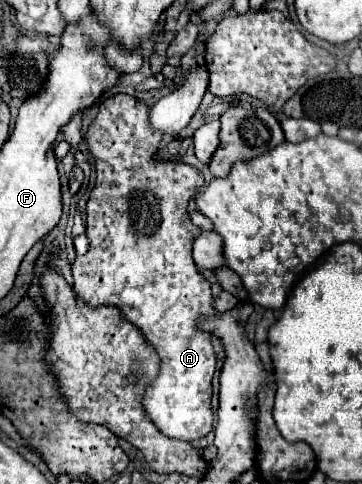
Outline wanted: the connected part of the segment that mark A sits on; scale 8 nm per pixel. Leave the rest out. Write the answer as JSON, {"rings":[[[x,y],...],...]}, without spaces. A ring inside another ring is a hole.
{"rings":[[[117,94],[99,106],[99,114],[87,132],[87,144],[97,168],[95,188],[87,202],[89,252],[77,256],[73,264],[73,288],[77,296],[91,306],[117,306],[123,316],[141,330],[145,342],[155,348],[161,360],[161,372],[143,392],[143,410],[161,434],[191,442],[205,438],[213,428],[211,380],[217,364],[211,336],[199,332],[195,322],[203,314],[217,314],[217,310],[213,308],[211,284],[195,268],[191,258],[191,244],[201,234],[201,228],[193,226],[189,220],[187,204],[201,190],[203,174],[189,164],[163,160],[159,156],[161,138],[161,132],[149,124],[149,106],[145,102],[127,94]]]}

